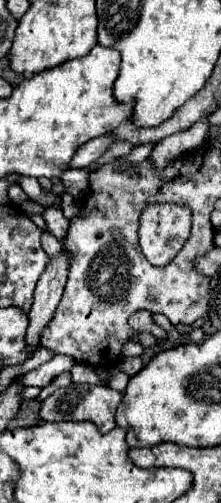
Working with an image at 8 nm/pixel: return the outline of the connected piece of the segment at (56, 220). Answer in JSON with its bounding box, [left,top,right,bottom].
[42,207,70,239]

